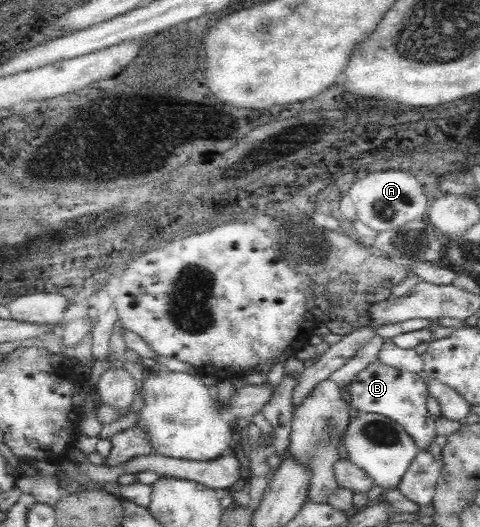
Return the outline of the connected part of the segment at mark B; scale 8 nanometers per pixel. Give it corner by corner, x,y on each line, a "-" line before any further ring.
379,360
360,371
347,386
352,408
362,413
379,414
400,423
419,449
427,449
437,436
435,417
426,410
429,390
420,375
390,367

